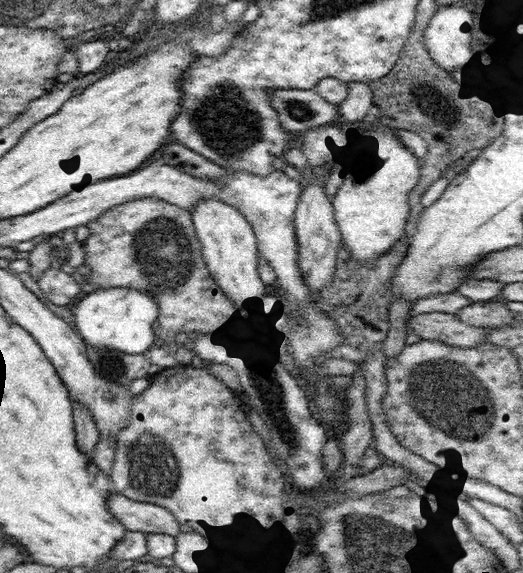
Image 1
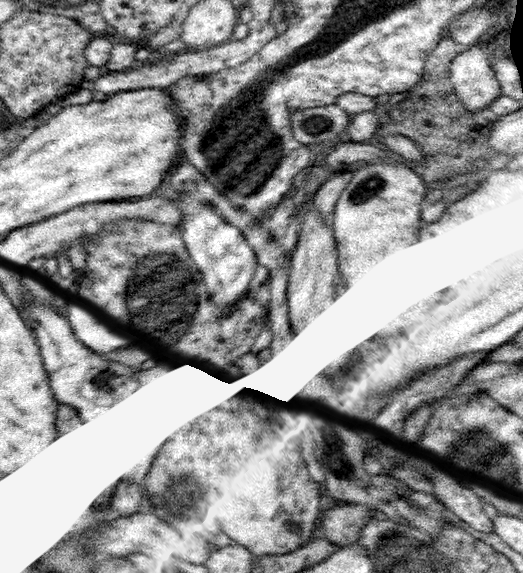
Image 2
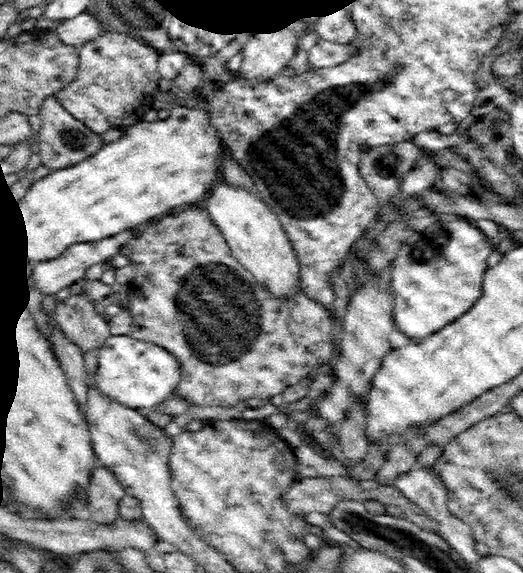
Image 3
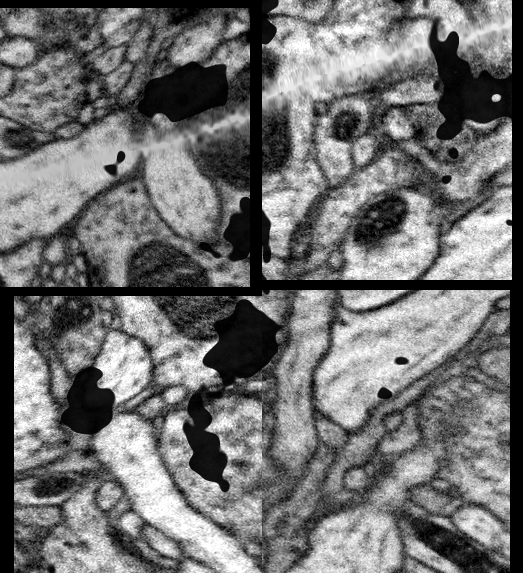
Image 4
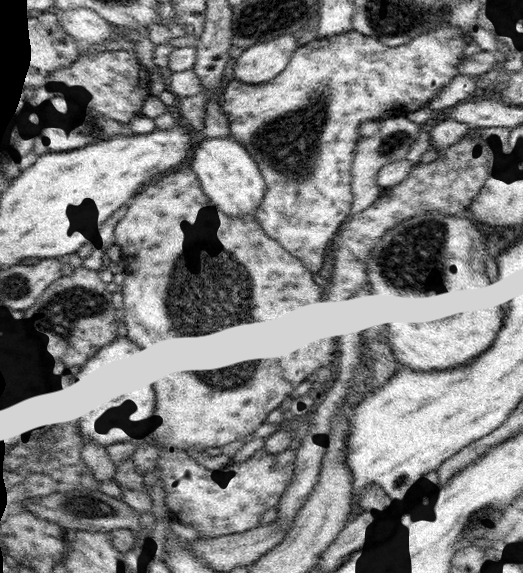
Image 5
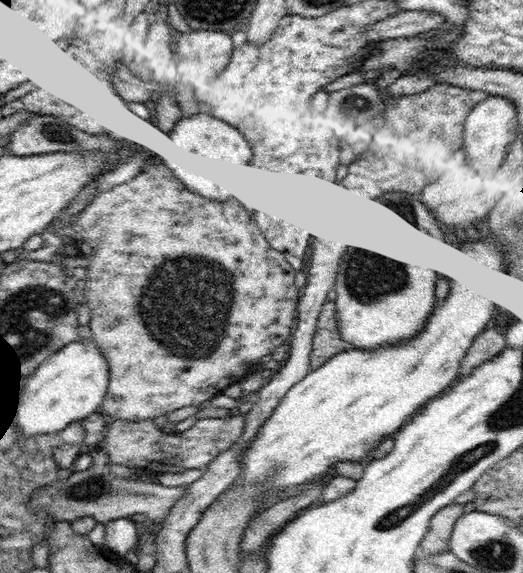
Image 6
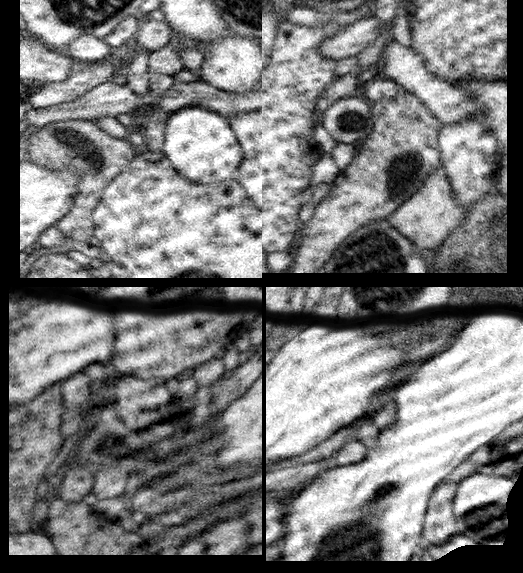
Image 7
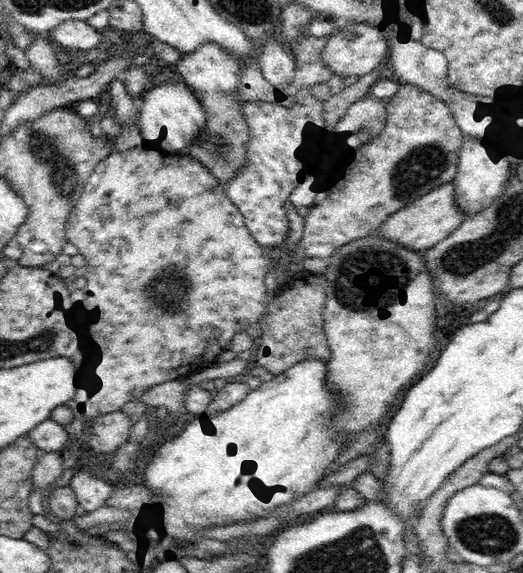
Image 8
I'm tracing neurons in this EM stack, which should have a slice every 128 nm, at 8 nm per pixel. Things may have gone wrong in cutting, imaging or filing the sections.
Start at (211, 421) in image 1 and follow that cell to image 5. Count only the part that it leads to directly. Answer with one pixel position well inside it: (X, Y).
(223, 503)

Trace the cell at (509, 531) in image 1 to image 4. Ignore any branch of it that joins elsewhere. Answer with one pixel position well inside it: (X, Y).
(476, 522)

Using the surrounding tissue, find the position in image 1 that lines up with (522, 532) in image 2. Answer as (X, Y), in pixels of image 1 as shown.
(488, 505)

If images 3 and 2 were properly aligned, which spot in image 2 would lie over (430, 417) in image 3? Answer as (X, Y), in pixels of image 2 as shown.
(405, 404)

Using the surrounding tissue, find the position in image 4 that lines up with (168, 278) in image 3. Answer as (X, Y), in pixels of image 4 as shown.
(123, 260)

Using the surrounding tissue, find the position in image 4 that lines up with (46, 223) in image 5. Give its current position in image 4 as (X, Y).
(3, 212)

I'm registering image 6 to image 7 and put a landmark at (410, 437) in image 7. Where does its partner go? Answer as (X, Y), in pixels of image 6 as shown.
(402, 476)

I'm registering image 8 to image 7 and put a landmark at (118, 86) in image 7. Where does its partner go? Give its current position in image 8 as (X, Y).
(93, 71)

